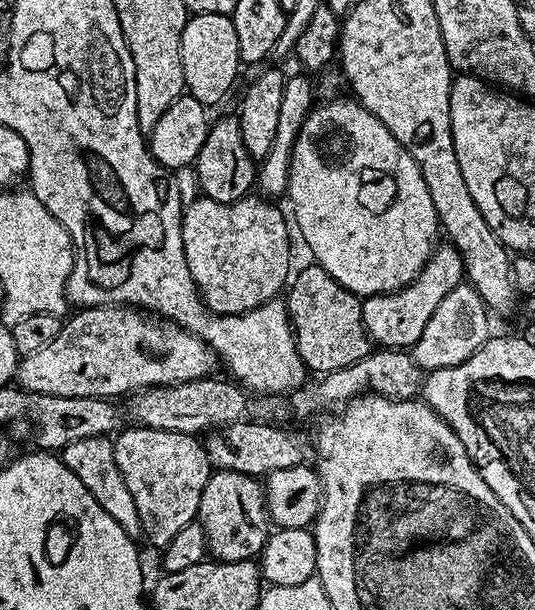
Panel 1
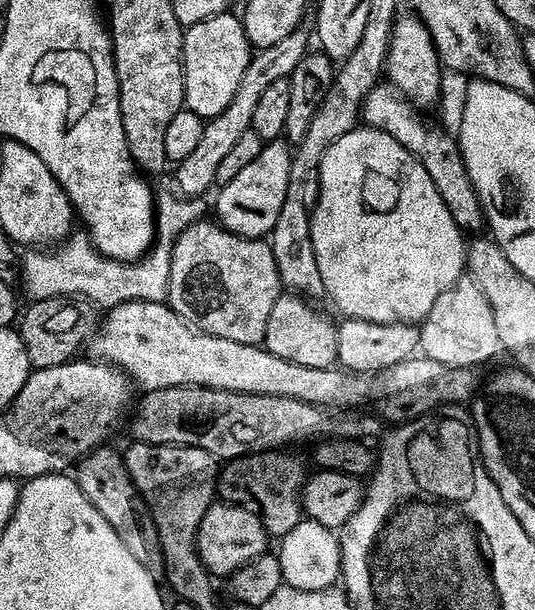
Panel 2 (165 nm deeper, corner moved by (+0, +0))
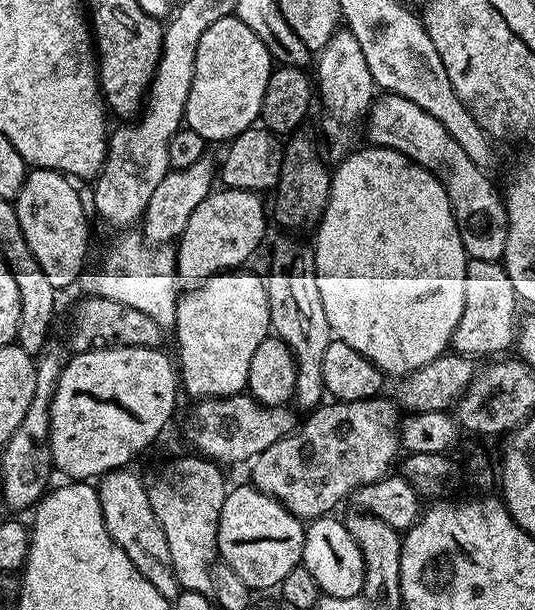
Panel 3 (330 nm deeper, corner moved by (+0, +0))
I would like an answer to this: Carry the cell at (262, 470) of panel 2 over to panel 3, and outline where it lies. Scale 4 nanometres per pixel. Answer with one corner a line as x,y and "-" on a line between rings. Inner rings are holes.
385,398
324,402
307,413
308,421
301,423
297,431
284,436
274,446
266,446
251,461
250,483
258,491
280,500
294,515
305,522
319,520
321,516
335,513
336,503
353,495
356,489
376,484
393,471
402,452
398,425
402,416
396,413
397,405

